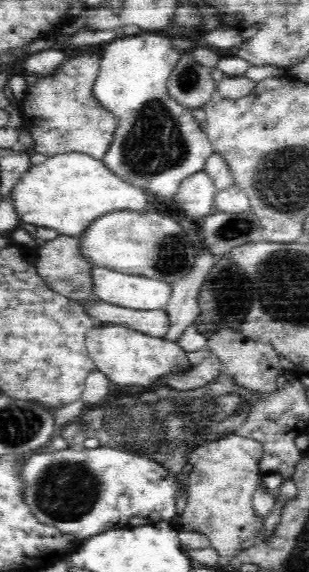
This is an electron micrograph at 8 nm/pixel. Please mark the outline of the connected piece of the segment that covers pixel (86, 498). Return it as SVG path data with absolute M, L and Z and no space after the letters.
M96 447L96 449L64 449L52 451L39 450L30 453L30 457L22 463L22 494L30 511L43 524L57 527L63 534L85 541L94 538L110 529L120 529L130 525L129 519L141 515L148 523L158 520L172 519L176 515L176 490L178 476L167 471L142 455L132 455L130 451L112 449L112 447Z

